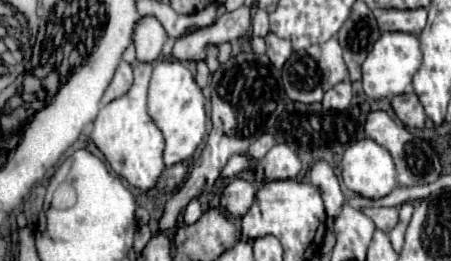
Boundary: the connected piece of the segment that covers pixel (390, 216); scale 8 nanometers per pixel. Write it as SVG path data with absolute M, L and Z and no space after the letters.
M366 207L362 211L364 211L364 215L368 215L374 221L376 229L380 229L384 233L392 231L398 223L398 209L394 209L394 207Z

